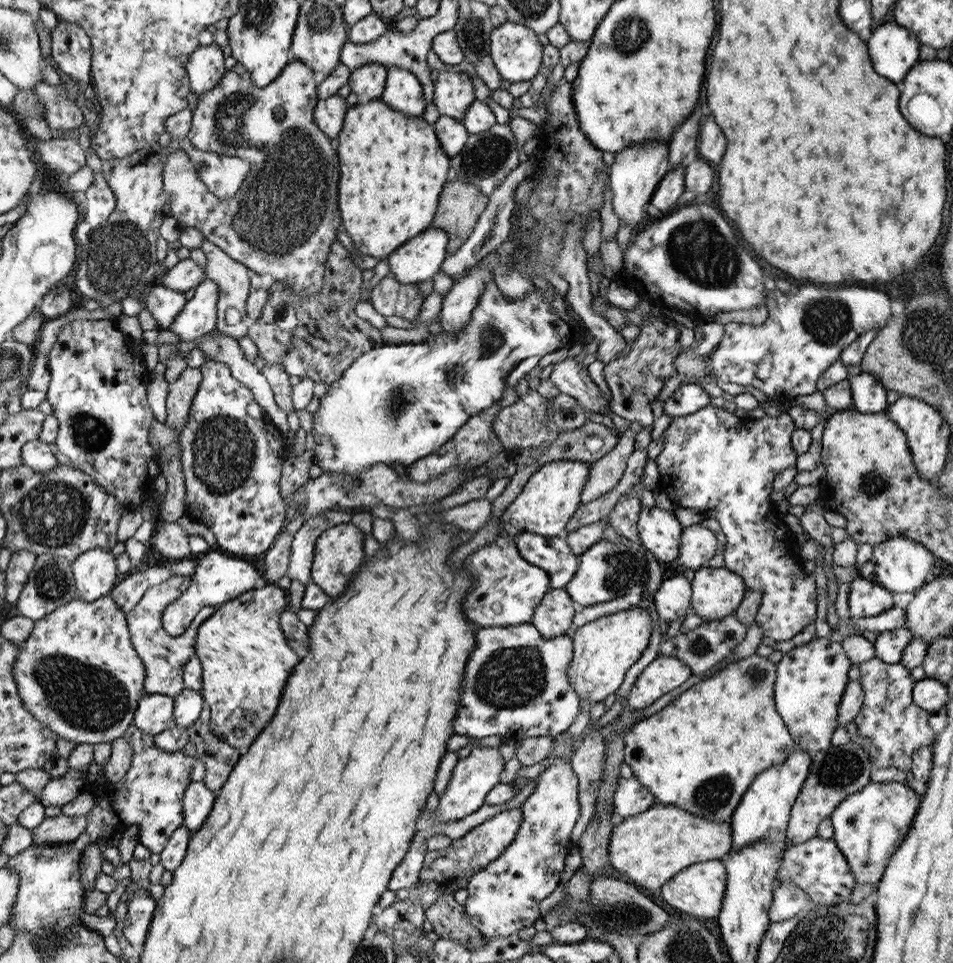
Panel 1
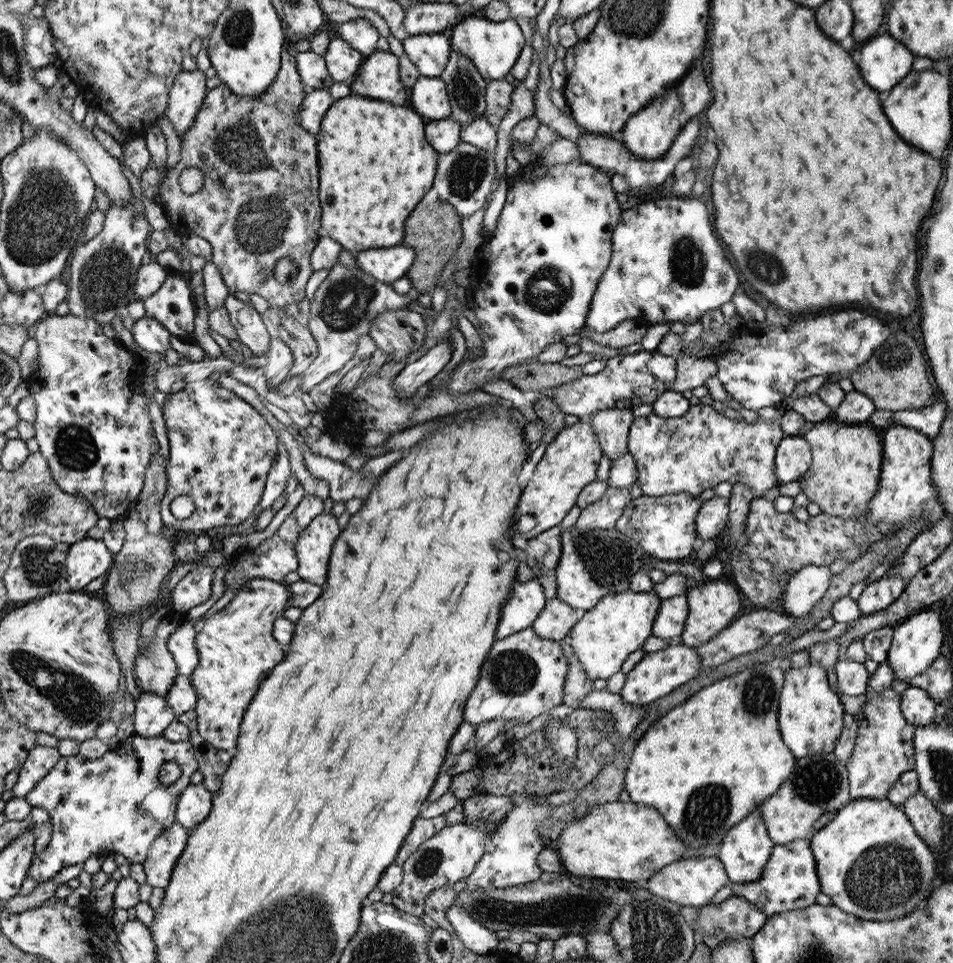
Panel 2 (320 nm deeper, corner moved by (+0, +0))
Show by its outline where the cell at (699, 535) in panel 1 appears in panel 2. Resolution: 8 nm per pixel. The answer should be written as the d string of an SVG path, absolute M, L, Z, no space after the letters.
M712 497L701 505L696 518L698 540L716 538L726 526L730 516L729 502L725 498Z

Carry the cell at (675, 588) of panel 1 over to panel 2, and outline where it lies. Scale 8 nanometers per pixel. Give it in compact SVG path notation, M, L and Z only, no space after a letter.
M676 595L662 599L662 606L657 614L657 622L653 628L653 635L662 640L671 640L683 633L689 613L687 597Z

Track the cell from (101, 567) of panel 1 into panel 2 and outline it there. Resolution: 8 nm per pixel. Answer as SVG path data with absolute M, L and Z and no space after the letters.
M86 537L69 545L65 566L70 590L80 591L94 578L108 574L114 564L113 553L103 539Z

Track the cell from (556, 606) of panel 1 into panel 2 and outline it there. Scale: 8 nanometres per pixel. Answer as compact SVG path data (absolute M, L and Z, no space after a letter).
M555 597L545 602L545 608L531 627L542 638L561 641L578 621L575 609Z

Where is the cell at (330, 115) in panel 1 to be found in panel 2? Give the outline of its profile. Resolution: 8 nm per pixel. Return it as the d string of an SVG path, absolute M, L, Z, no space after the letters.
M325 89L308 90L301 102L301 109L297 110L298 122L301 122L301 126L310 134L317 135L321 132L321 122L334 101L330 92Z

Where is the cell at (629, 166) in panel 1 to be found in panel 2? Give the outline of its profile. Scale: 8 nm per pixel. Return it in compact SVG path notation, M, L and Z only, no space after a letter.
M676 89L666 92L666 94L654 97L640 112L633 114L630 120L625 122L624 128L620 132L619 139L623 145L634 156L648 160L659 159L666 154L668 148L673 145L676 134L680 132L680 123L678 120L680 112L683 109L683 102Z

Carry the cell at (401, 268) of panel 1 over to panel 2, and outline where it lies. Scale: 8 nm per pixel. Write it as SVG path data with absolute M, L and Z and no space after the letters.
M402 244L356 253L357 267L376 280L391 283L400 280L412 266L415 250Z

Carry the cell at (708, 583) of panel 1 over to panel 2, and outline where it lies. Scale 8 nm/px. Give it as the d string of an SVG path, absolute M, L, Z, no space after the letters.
M712 580L702 585L693 586L686 594L689 604L689 613L685 622L681 643L689 647L698 647L713 640L715 636L726 629L738 616L742 608L742 600L738 590L732 583L724 584L724 581Z

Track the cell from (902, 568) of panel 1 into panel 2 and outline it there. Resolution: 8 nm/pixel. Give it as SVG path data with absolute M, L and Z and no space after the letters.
M888 572L881 579L866 585L857 599L861 614L869 616L889 606L904 592L910 579L902 579Z

